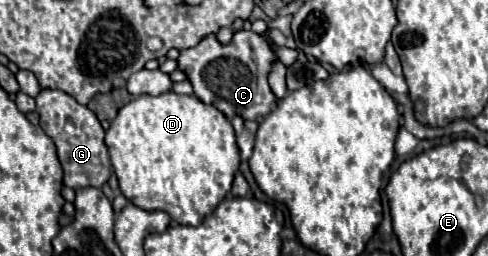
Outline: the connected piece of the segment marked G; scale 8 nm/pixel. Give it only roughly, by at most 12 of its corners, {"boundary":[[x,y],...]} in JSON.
{"boundary":[[41,90],[41,128],[57,148],[63,184],[101,188],[111,176],[95,112]]}

